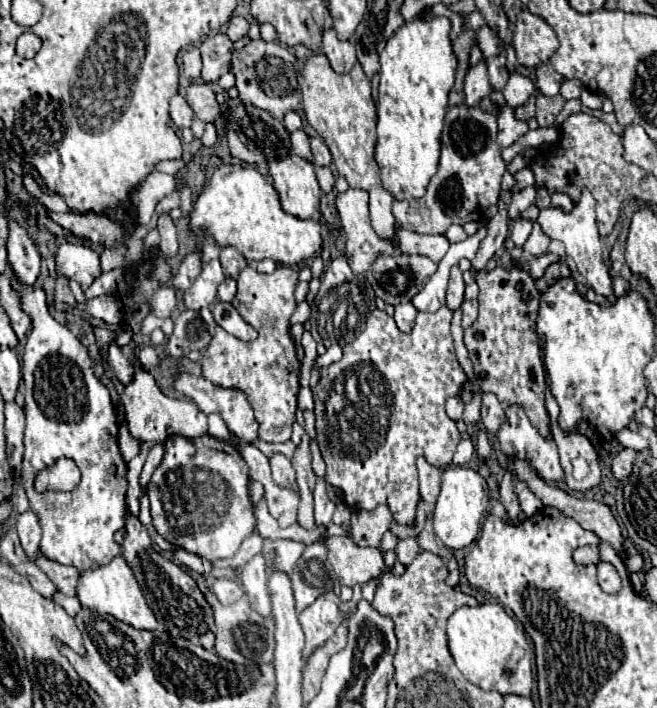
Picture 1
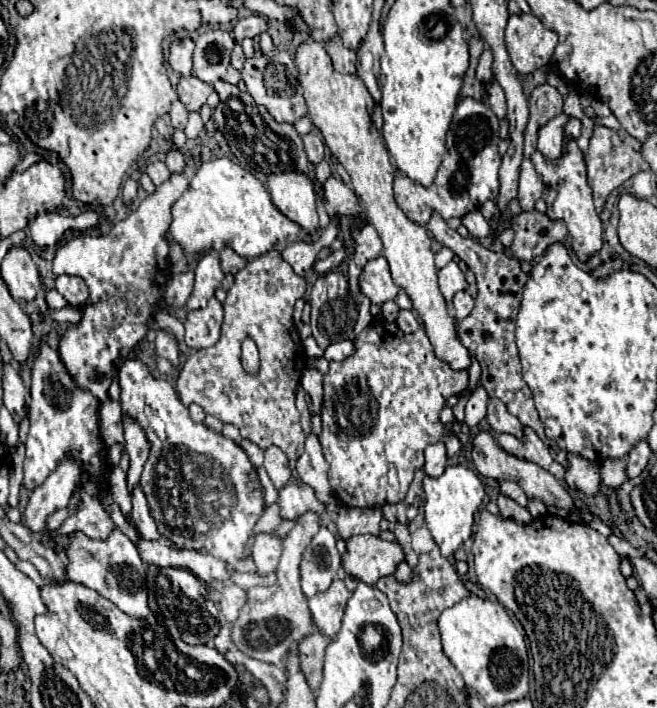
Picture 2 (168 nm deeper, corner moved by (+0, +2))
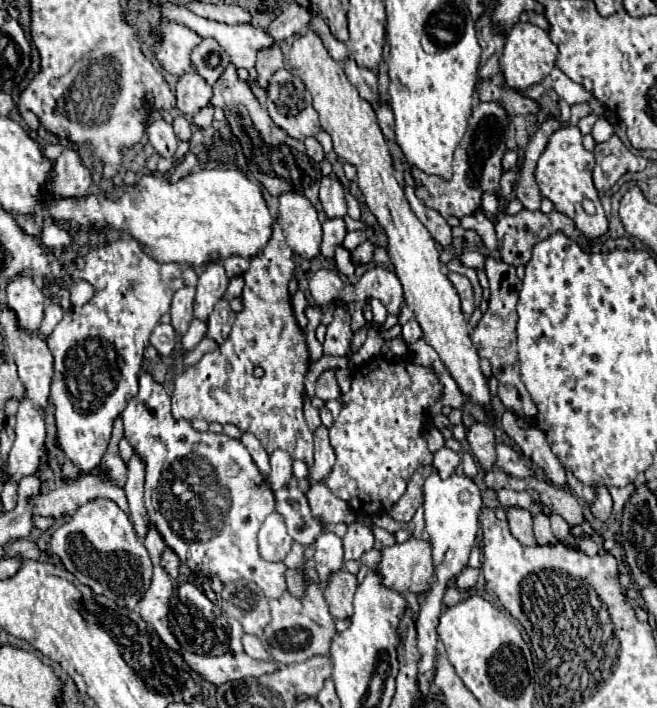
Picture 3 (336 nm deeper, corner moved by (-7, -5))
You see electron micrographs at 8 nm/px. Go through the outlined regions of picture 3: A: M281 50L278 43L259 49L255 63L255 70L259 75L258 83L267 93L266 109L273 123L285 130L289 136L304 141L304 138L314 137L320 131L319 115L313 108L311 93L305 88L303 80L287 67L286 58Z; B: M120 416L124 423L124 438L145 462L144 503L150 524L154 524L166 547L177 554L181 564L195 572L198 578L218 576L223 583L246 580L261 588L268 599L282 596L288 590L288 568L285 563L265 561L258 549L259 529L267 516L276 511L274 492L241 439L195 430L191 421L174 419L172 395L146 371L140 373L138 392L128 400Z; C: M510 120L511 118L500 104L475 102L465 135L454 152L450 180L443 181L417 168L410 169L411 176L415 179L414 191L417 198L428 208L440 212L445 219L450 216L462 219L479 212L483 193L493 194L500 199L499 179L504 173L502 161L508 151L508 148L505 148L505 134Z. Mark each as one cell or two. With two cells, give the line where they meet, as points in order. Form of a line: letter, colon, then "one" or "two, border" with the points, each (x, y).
A: two, border (286, 67), (283, 66), (277, 69), (268, 78), (266, 91)
B: one
C: one

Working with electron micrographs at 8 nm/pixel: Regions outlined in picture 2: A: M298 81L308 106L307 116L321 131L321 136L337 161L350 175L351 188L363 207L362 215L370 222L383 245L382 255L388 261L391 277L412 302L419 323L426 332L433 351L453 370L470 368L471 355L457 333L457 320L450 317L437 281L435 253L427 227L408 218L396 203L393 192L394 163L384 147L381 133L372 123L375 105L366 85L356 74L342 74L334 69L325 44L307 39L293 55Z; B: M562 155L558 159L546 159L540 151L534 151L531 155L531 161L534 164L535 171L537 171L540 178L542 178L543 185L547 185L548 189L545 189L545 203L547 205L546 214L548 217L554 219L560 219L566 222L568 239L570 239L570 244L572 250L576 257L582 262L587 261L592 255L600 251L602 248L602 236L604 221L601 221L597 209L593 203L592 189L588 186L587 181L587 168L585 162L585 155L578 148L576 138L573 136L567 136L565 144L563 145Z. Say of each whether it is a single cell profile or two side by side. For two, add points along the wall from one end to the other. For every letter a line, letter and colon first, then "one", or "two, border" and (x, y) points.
A: one
B: one

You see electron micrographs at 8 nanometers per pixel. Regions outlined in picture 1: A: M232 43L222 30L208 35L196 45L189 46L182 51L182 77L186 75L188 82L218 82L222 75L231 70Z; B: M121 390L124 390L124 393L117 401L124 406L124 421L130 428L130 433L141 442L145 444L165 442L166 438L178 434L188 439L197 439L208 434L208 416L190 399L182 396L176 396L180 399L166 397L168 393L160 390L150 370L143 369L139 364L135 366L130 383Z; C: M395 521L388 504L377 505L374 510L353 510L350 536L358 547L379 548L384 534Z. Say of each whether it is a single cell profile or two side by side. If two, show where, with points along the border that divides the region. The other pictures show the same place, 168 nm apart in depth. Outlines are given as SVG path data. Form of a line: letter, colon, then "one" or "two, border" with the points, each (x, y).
A: two, border (198, 44), (202, 63), (201, 80)
B: one
C: one

